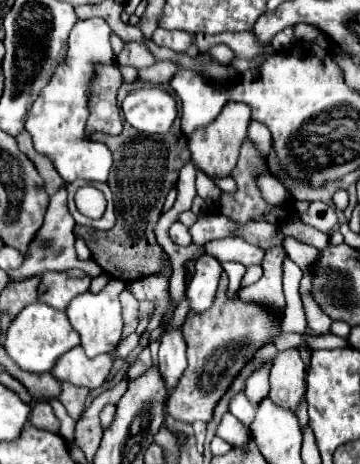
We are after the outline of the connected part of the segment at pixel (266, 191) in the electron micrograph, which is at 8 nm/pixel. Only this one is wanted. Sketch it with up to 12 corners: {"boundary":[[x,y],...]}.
{"boundary":[[259,174],[261,194],[269,204],[285,202],[287,190],[271,174]]}

